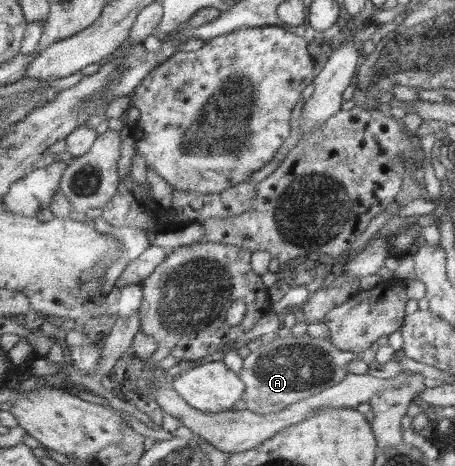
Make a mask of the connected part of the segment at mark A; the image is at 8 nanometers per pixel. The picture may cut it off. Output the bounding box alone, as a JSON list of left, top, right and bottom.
[232,334,360,415]

